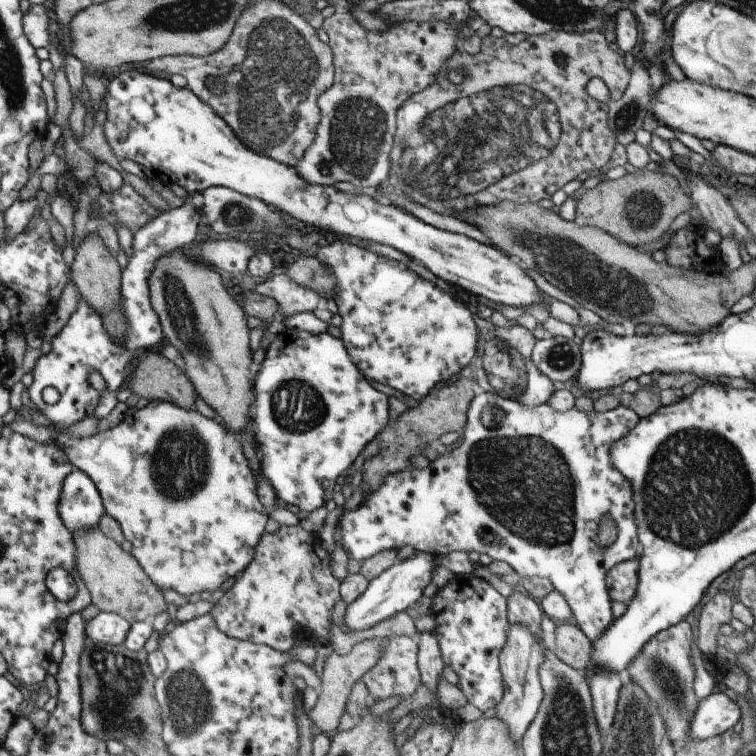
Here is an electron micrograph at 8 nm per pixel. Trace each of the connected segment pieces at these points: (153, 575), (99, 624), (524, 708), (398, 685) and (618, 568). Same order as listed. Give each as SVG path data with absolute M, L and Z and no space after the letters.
M149 401L143 408L137 407L134 412L127 411L124 419L116 427L80 439L72 439L68 438L67 435L54 433L49 426L41 427L30 421L14 420L10 426L17 433L29 436L38 442L56 442L69 456L71 463L76 468L84 471L92 479L92 482L95 482L96 488L101 494L105 512L119 522L125 540L132 544L131 554L162 592L166 589L175 590L186 597L190 594L196 594L196 592L200 594L204 590L213 593L228 578L234 578L238 572L242 572L250 564L250 561L254 558L255 548L259 540L266 533L266 522L268 522L269 514L266 513L265 506L260 502L257 495L257 480L252 474L250 464L242 451L242 445L236 440L236 434L224 423L216 422L216 420L202 415L196 409L185 409L170 401Z
M100 611L85 626L85 634L105 645L121 645L125 642L131 624L116 613Z
M520 624L510 625L505 647L499 654L499 667L503 676L505 691L497 705L497 718L508 725L509 733L519 746L528 725L534 720L538 712L543 690L539 679L539 666L545 659L548 650L542 639L533 635L527 627Z
M394 635L386 640L382 656L362 678L363 683L369 690L369 702L375 703L389 696L402 696L404 698L413 694L420 685L421 676L417 661L418 645L413 638L406 635Z
M638 556L633 559L616 563L606 573L605 583L613 601L628 604L636 594L638 586Z

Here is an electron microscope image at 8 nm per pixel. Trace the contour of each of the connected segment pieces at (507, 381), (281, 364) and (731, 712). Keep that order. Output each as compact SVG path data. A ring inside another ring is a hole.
M522 325L480 329L476 345L480 366L474 374L475 380L486 392L498 393L531 407L545 405L554 390L554 385L530 359L536 341L531 330Z
M284 327L276 336L275 340L270 344L265 352L265 357L261 363L260 369L254 376L255 405L252 408L254 437L257 442L257 450L260 454L261 473L267 481L272 483L273 489L277 494L277 498L282 505L289 505L295 510L306 510L312 512L317 508L324 507L325 504L332 499L336 480L338 476L346 470L357 465L358 454L363 451L365 446L373 440L373 438L387 425L390 418L390 405L388 405L388 396L373 388L369 380L356 368L352 362L344 341L341 338L332 337L327 332L322 334L312 334L299 328Z
M716 690L704 700L699 700L689 725L688 740L703 741L732 729L741 719L740 707L725 693Z

